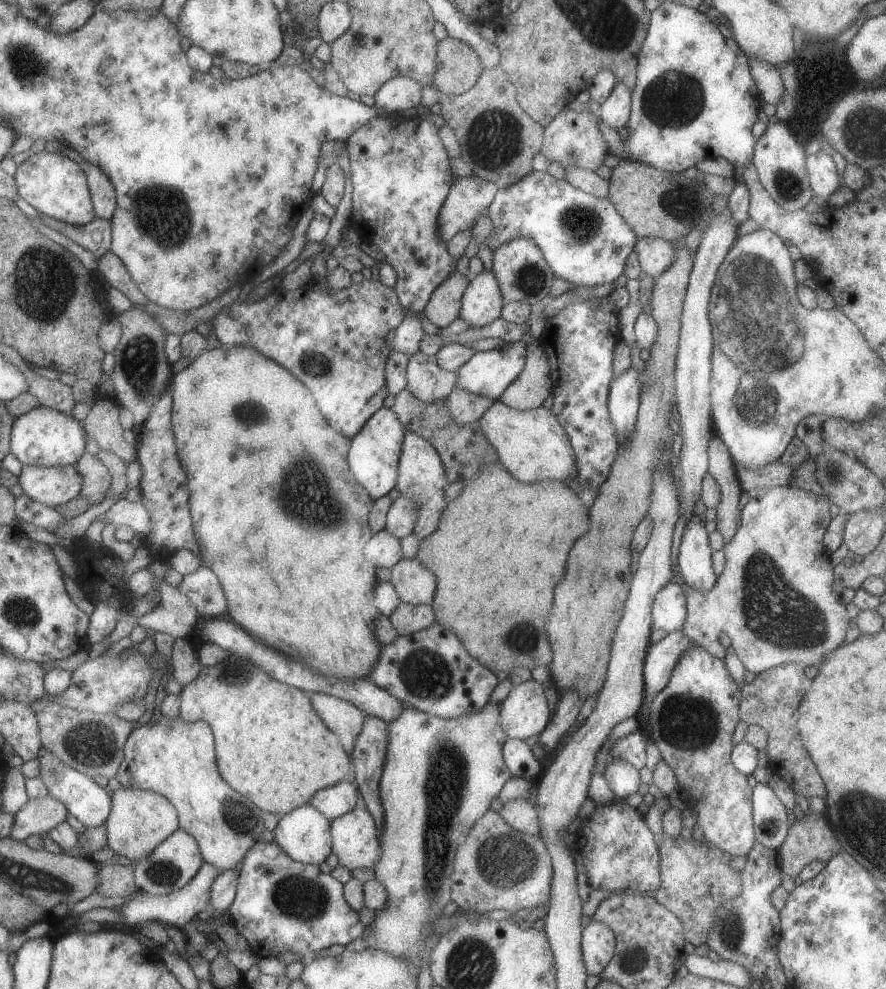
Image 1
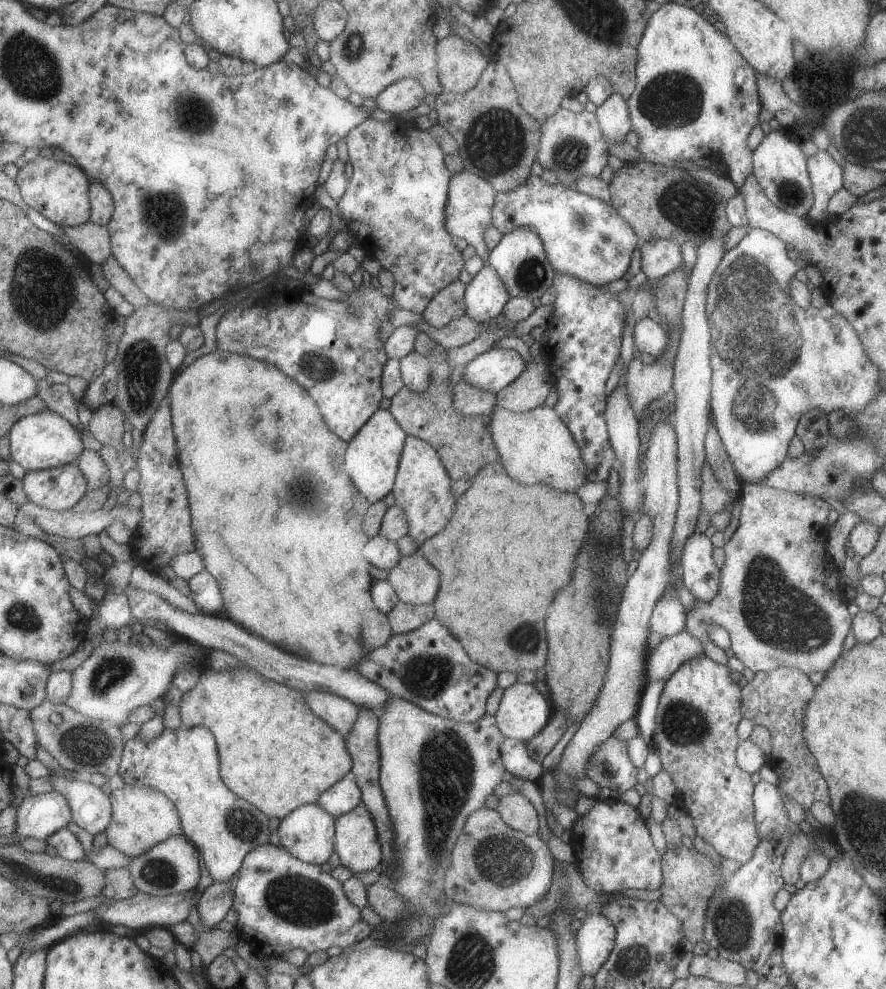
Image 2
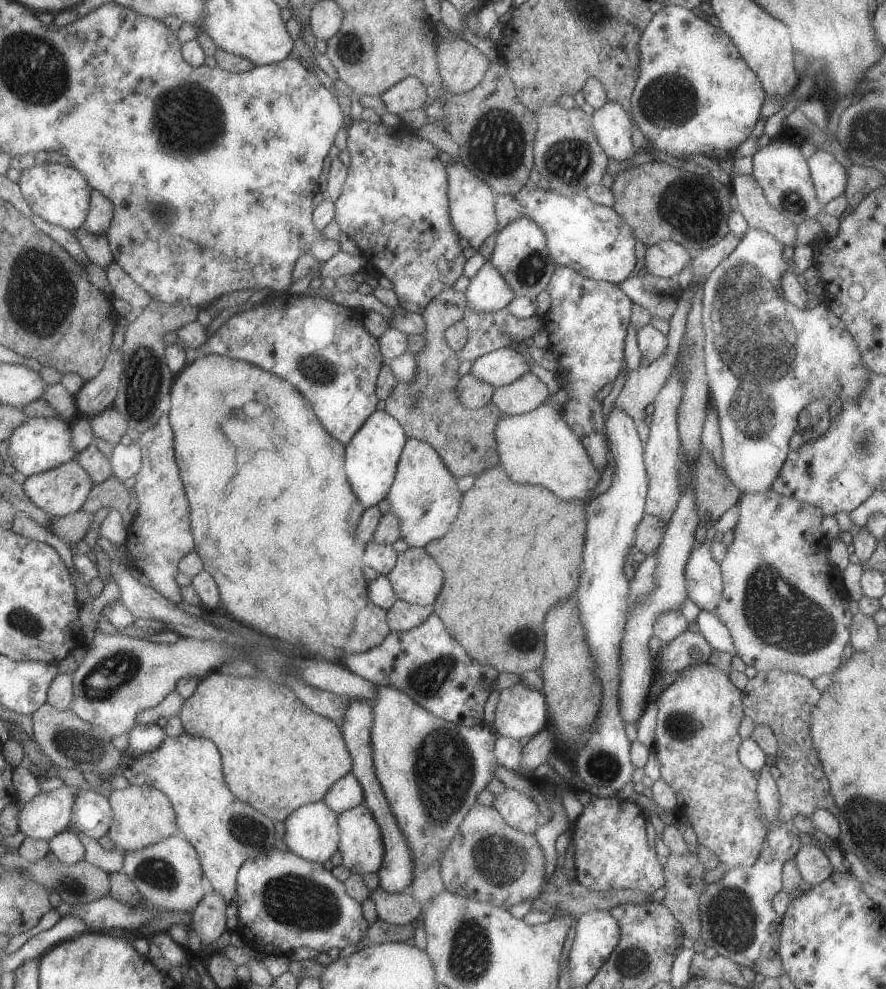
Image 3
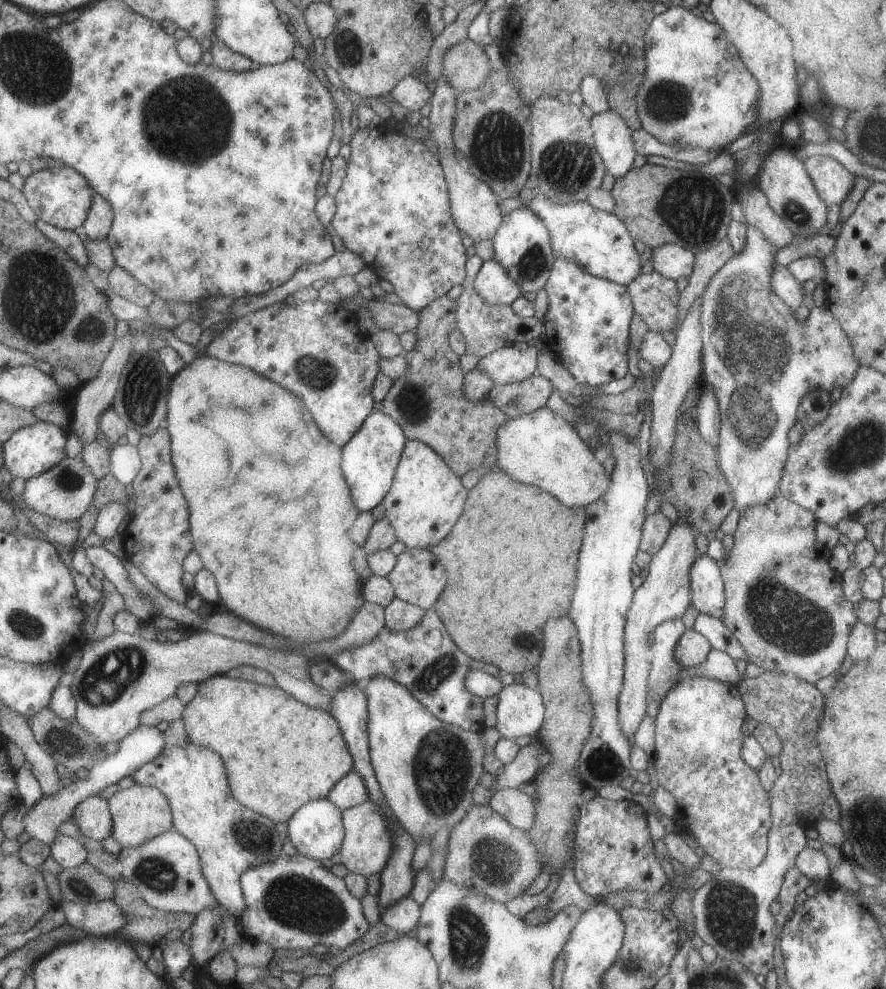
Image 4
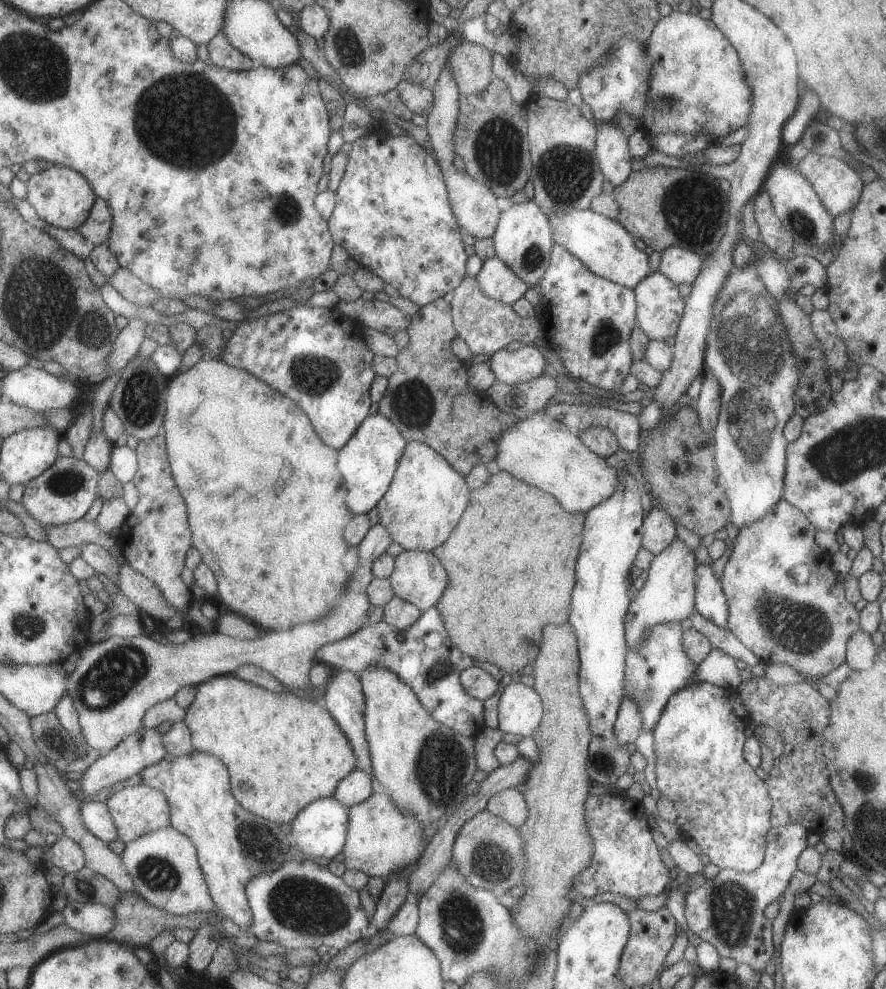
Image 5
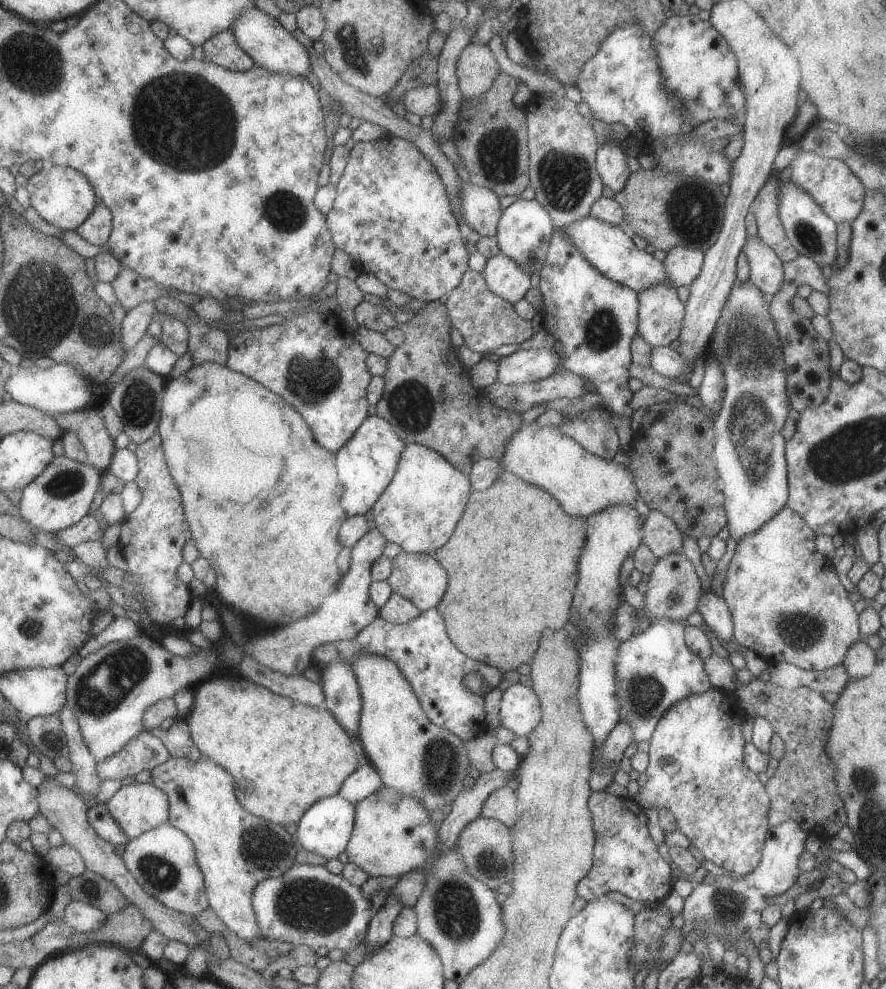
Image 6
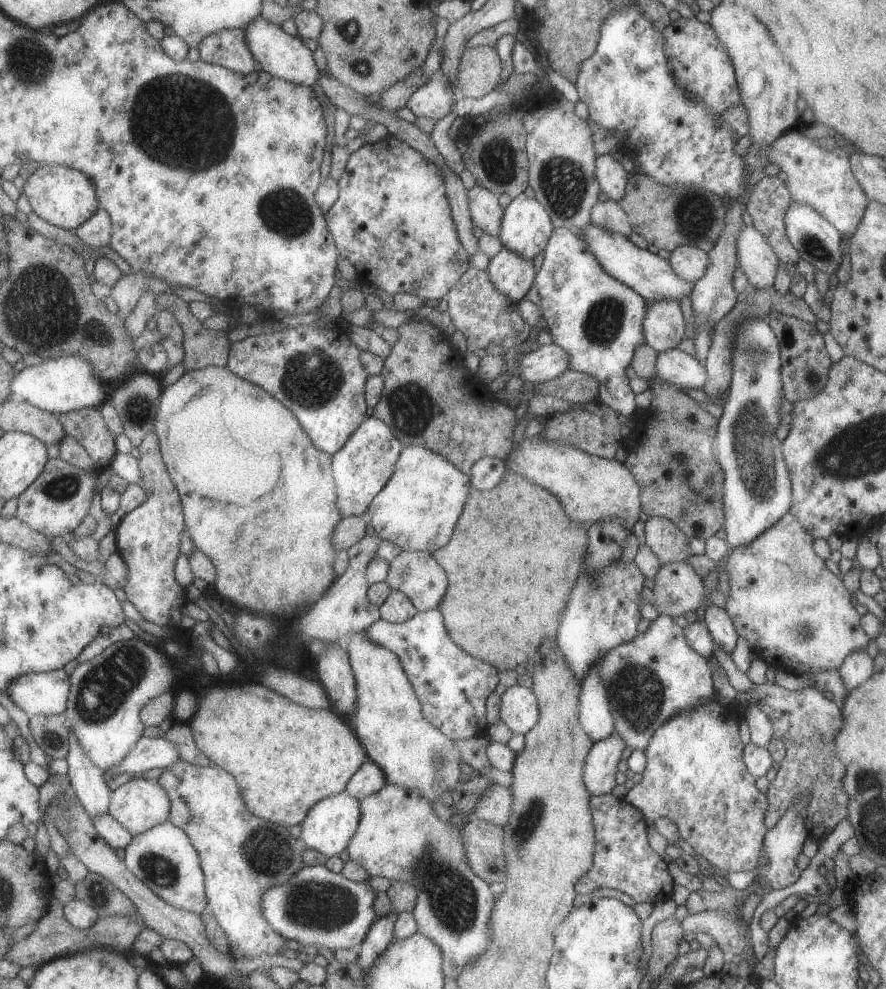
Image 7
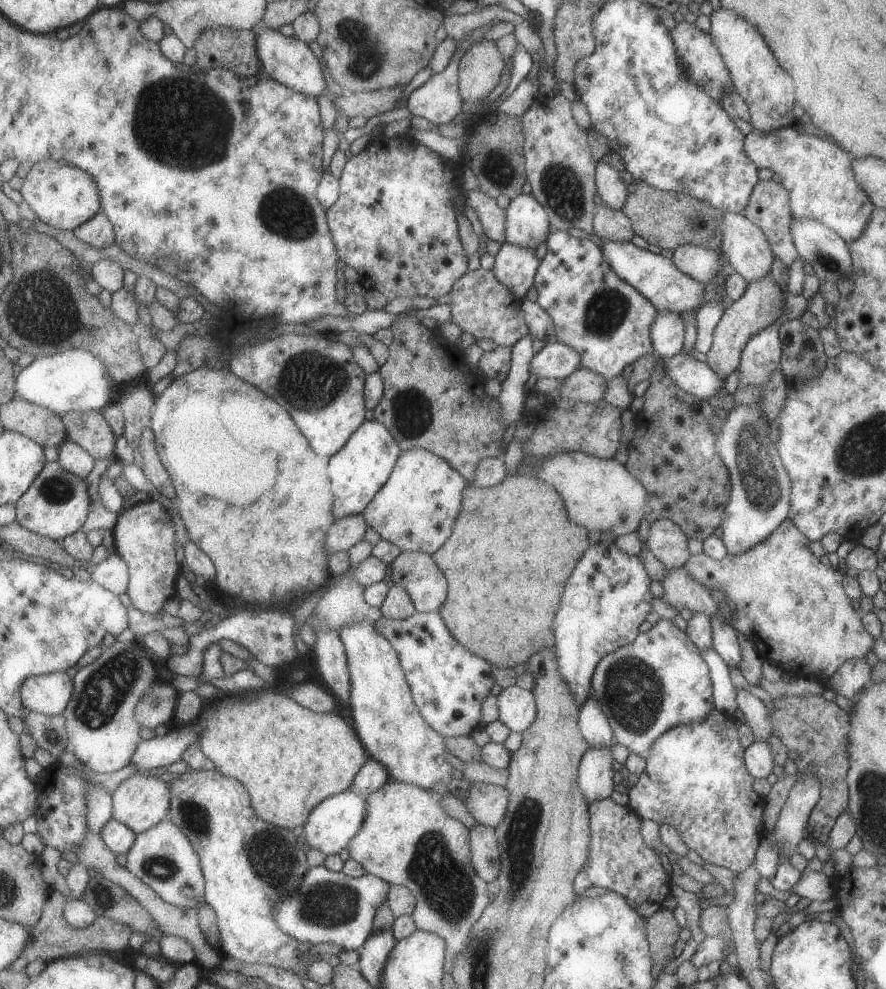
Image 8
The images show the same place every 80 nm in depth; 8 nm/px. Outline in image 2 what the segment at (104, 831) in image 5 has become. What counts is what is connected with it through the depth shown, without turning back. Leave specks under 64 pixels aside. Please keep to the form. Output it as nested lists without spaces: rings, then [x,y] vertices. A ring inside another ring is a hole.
[[[50,771],[53,790],[64,794],[73,821],[92,836],[103,832],[111,820],[111,799],[106,788],[95,787],[84,777]]]

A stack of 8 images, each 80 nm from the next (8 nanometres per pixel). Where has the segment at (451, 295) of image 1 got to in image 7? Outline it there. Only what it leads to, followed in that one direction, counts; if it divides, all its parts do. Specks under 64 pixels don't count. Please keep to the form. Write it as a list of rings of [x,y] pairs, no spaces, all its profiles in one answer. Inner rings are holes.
[[[412,319],[400,324],[396,329],[400,337],[397,338],[396,344],[391,347],[390,353],[383,360],[384,363],[382,364],[380,375],[383,377],[384,385],[379,400],[372,408],[372,416],[381,420],[383,424],[386,424],[393,433],[393,436],[395,436],[403,447],[417,445],[428,448],[446,458],[457,470],[460,470],[468,477],[470,476],[471,465],[481,457],[495,457],[496,459],[505,461],[513,447],[513,428],[516,425],[515,420],[517,420],[514,408],[499,402],[488,386],[485,383],[481,383],[477,376],[472,375],[465,368],[463,355],[450,344],[450,337],[443,334],[437,326],[431,325],[426,319],[422,319],[421,321]]]

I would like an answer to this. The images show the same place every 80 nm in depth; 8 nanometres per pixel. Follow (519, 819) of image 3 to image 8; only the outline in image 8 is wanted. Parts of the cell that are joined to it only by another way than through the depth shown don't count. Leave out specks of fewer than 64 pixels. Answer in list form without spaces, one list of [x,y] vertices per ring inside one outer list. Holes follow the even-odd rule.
[[[470,783],[463,804],[477,823],[495,829],[503,820],[508,805],[508,792],[505,787],[489,783]]]

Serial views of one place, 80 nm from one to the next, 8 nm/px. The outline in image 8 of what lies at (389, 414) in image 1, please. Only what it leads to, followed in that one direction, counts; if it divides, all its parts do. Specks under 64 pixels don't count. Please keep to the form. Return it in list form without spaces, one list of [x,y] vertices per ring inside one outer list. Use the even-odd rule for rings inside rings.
[[[375,419],[363,421],[347,442],[328,457],[328,477],[332,494],[332,513],[335,519],[361,515],[374,494],[386,483],[395,466],[400,448],[389,431]]]

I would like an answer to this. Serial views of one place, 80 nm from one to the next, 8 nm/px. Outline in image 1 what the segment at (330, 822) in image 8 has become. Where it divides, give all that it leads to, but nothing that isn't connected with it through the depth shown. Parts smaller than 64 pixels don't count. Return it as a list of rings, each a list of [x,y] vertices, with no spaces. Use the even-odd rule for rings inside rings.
[[[299,806],[291,812],[287,812],[277,822],[277,826],[272,832],[273,842],[293,861],[318,867],[332,852],[330,821],[323,814],[319,814],[313,806]]]

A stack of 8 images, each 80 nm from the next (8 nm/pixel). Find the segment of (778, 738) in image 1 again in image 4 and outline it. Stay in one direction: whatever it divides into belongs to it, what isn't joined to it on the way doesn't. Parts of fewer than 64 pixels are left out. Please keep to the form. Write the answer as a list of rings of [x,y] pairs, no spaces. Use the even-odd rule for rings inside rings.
[[[761,671],[753,678],[746,677],[736,687],[744,702],[744,713],[755,722],[765,723],[775,729],[782,742],[778,754],[781,773],[774,780],[774,786],[768,792],[772,806],[772,826],[798,824],[802,828],[814,828],[817,818],[826,818],[838,822],[840,808],[832,793],[826,766],[816,741],[818,724],[823,723],[825,696],[814,684],[797,678],[793,674]]]

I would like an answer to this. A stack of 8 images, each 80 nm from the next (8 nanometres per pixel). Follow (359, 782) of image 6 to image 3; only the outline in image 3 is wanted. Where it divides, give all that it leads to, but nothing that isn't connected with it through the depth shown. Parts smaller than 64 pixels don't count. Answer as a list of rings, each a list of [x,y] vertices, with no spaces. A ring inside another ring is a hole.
[[[350,772],[331,784],[321,801],[336,815],[364,802],[362,788]]]

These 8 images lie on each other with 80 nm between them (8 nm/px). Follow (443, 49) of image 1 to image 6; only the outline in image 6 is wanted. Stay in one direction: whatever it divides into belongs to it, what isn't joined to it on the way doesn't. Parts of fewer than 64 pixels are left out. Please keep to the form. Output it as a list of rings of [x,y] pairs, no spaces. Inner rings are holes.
[[[469,42],[459,51],[456,77],[463,99],[483,95],[498,74],[497,62],[486,44]]]

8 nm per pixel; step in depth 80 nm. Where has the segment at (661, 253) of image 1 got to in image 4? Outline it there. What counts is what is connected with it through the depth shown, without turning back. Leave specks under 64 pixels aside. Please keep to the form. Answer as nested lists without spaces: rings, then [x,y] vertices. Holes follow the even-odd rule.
[[[662,244],[651,249],[652,270],[671,280],[691,274],[695,255],[689,250],[674,244]]]

